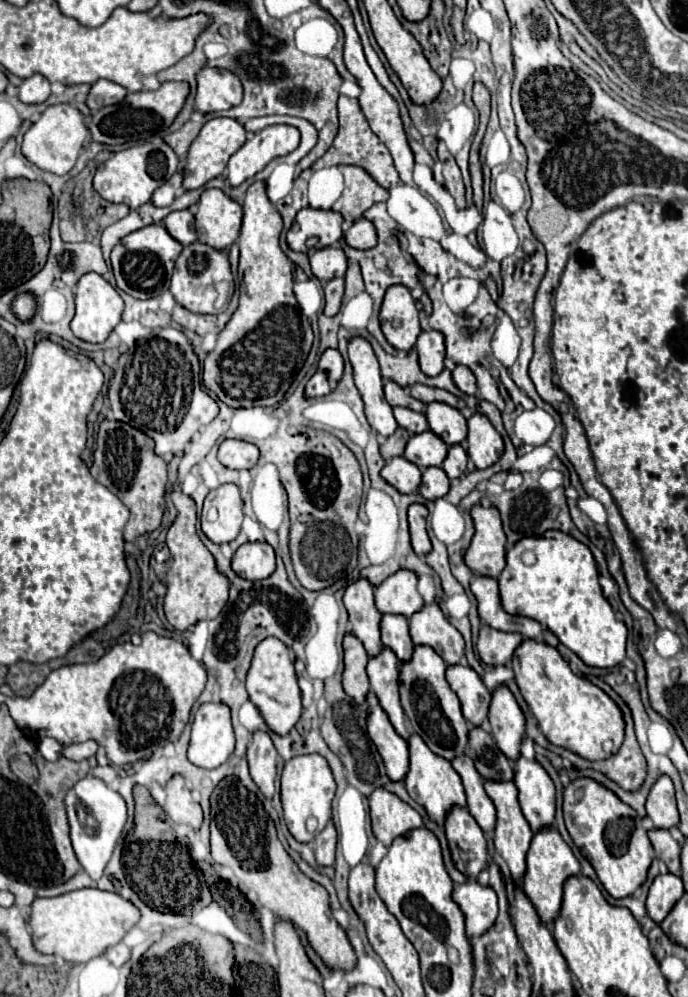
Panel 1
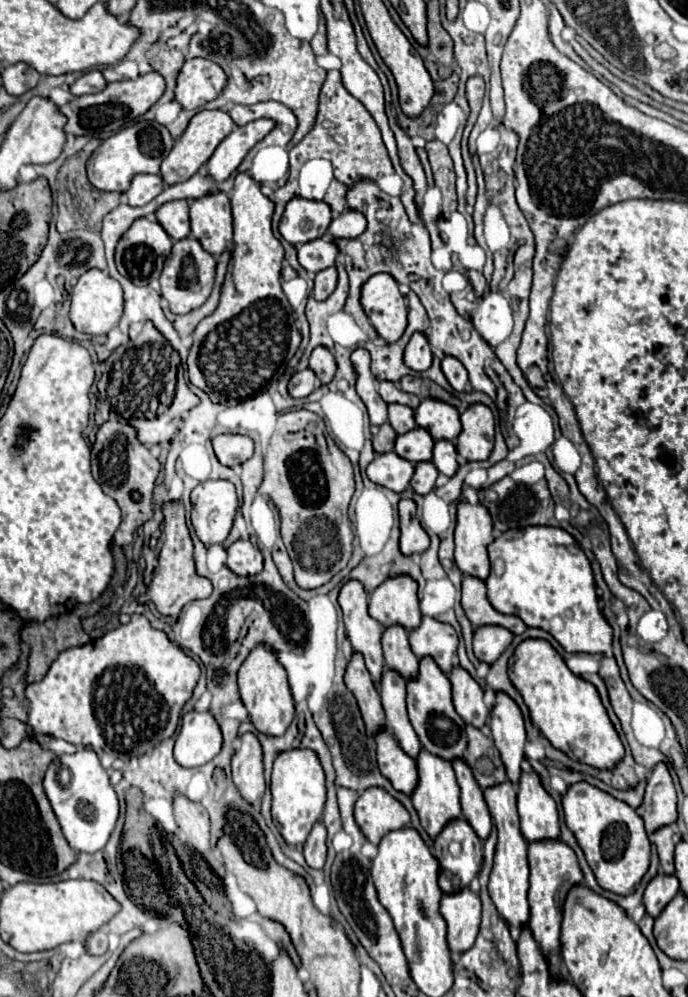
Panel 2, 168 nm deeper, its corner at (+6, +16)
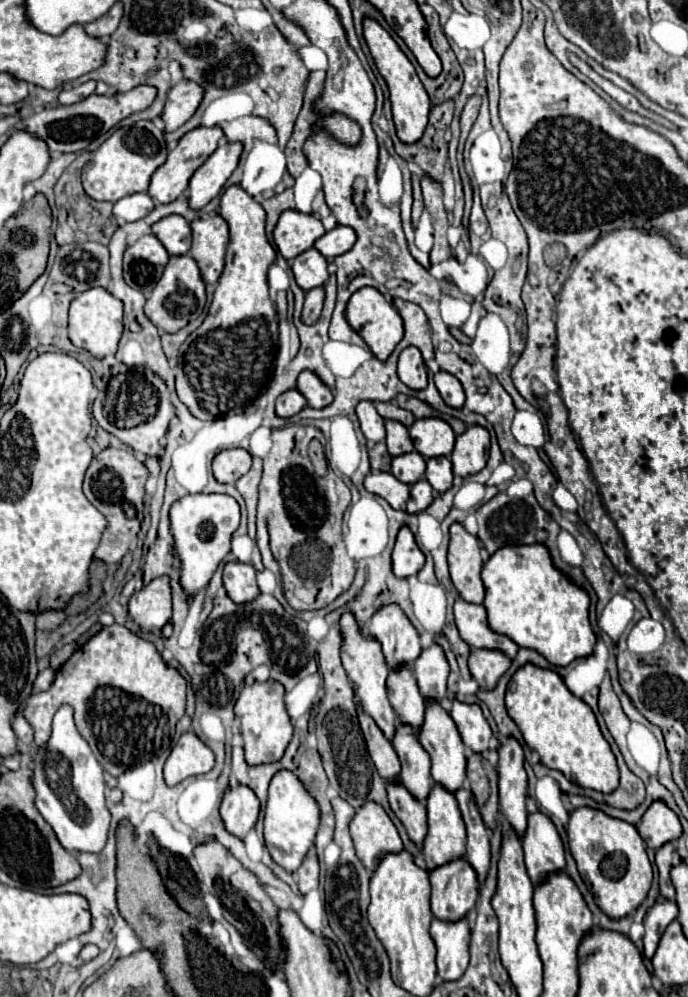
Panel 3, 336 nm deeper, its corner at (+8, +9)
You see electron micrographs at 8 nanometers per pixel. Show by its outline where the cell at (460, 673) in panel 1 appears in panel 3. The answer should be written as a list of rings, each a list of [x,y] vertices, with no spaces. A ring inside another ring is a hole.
[[[453,697],[453,705],[451,705],[451,717],[459,729],[459,735],[463,739],[463,743],[471,749],[471,751],[485,751],[489,749],[489,739],[491,739],[491,727],[487,723],[487,719],[481,713],[479,705],[469,705],[469,703],[461,703],[459,699]]]

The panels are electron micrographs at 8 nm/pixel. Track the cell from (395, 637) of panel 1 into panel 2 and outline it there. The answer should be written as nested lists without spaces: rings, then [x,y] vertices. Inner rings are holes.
[[[385,628],[381,642],[385,654],[385,668],[401,674],[405,680],[415,678],[419,672],[419,660],[409,648],[407,632],[403,628]]]

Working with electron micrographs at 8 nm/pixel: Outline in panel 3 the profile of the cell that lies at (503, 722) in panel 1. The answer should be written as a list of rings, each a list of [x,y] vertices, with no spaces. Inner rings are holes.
[[[505,737],[499,745],[499,805],[505,819],[521,837],[527,829],[527,809],[525,809],[525,795],[527,795],[527,773],[523,767],[523,747],[517,739]]]

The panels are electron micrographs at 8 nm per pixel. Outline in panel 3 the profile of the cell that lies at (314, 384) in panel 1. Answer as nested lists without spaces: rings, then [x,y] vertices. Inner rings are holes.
[[[289,389],[277,397],[277,415],[291,417],[291,415],[299,413],[305,407],[305,403],[307,403],[307,399],[303,399],[303,395],[299,395],[299,391]]]

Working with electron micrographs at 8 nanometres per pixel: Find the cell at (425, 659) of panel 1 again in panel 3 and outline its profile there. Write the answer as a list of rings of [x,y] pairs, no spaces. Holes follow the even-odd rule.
[[[425,699],[425,719],[423,719],[423,727],[419,727],[417,739],[423,745],[423,749],[431,755],[431,777],[435,783],[443,785],[449,791],[455,791],[461,785],[465,785],[465,777],[467,777],[465,775],[465,765],[467,765],[465,747],[443,703],[435,703],[435,699]]]

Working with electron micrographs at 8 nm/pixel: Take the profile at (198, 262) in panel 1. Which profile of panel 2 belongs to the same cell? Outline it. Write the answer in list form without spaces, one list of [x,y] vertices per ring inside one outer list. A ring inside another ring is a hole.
[[[193,236],[173,242],[173,250],[167,256],[165,268],[159,278],[161,296],[169,302],[169,310],[173,314],[187,314],[187,312],[199,308],[209,298],[213,280],[215,280],[215,258],[209,256],[209,252],[205,252],[201,248],[201,244],[197,244],[197,240],[193,240]]]

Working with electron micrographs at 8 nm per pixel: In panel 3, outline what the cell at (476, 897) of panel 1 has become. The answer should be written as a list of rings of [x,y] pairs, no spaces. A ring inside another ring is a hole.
[[[467,917],[459,923],[443,923],[433,919],[431,937],[437,945],[437,973],[443,981],[459,979],[469,963],[469,923]]]

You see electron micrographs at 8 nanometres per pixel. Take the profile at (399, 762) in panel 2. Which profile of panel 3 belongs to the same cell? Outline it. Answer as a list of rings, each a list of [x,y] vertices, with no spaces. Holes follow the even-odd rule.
[[[401,779],[399,783],[387,783],[387,795],[389,795],[389,805],[393,813],[403,821],[409,837],[421,847],[425,831],[427,831],[425,803],[419,803],[419,799],[415,799],[407,791],[407,787],[403,787]]]

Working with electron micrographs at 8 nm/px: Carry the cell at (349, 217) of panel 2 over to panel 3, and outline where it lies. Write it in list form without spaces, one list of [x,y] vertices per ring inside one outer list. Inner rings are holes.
[[[337,225],[335,229],[327,231],[323,237],[319,237],[315,241],[315,247],[327,257],[327,259],[333,259],[337,255],[343,255],[347,253],[353,245],[355,245],[355,231],[351,227],[343,227],[343,225]]]

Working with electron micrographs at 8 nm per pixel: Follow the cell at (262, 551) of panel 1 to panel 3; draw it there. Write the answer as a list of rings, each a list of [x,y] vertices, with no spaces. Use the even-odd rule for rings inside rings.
[[[241,561],[227,563],[223,571],[223,585],[227,595],[235,603],[253,601],[259,593],[259,587],[255,581],[255,569],[251,563],[241,563]]]

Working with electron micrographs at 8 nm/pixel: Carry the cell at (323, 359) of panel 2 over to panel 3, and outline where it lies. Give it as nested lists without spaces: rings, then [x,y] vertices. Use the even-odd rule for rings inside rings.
[[[301,371],[299,379],[297,379],[297,389],[305,395],[309,407],[319,409],[319,407],[325,407],[333,401],[331,389],[313,371]]]

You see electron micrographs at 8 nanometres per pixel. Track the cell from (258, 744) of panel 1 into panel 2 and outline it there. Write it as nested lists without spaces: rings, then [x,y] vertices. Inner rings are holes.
[[[243,734],[241,746],[233,754],[233,784],[239,790],[239,794],[249,804],[261,802],[261,796],[265,792],[265,780],[263,780],[263,760],[261,760],[261,744],[255,738],[255,734]]]

